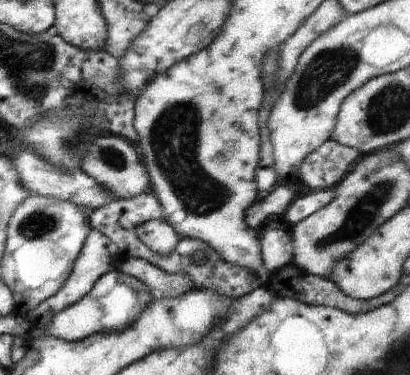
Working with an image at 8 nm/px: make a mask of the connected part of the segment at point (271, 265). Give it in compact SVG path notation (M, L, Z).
M287 228L260 229L260 249L262 261L271 273L292 263L292 238Z

